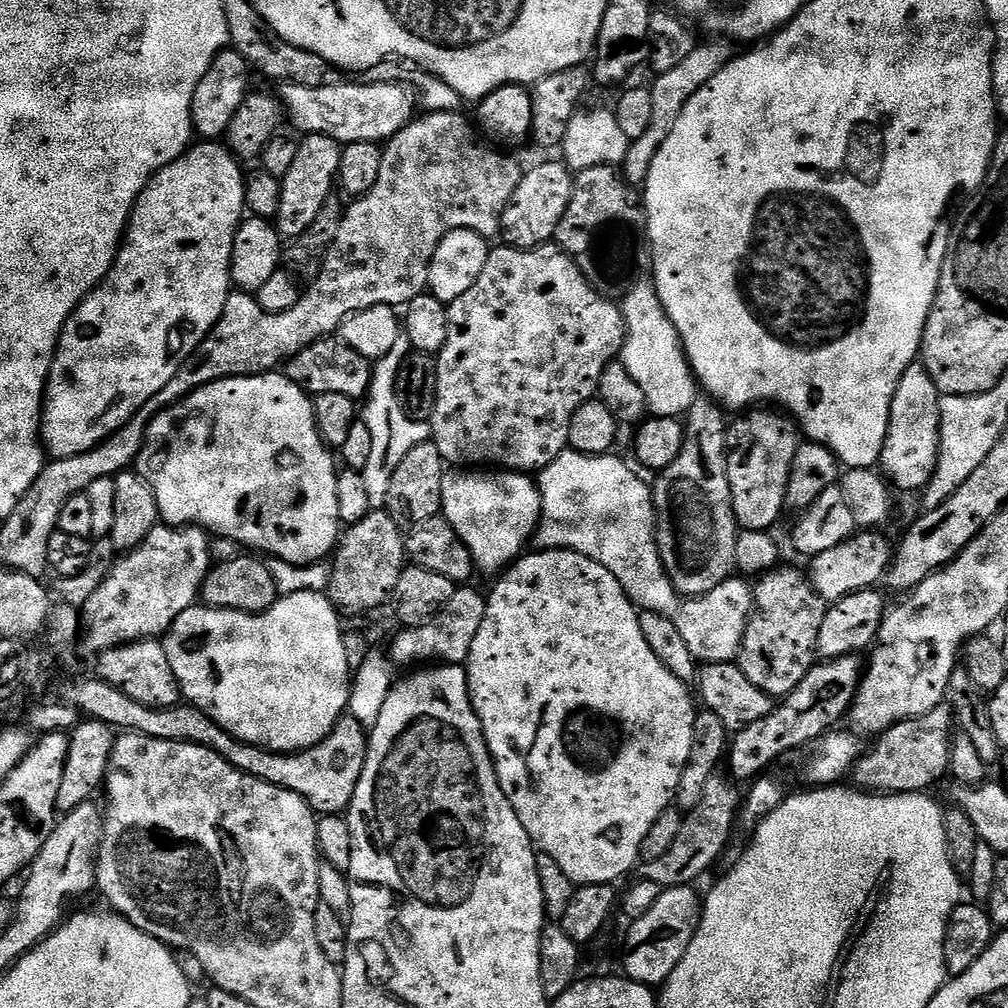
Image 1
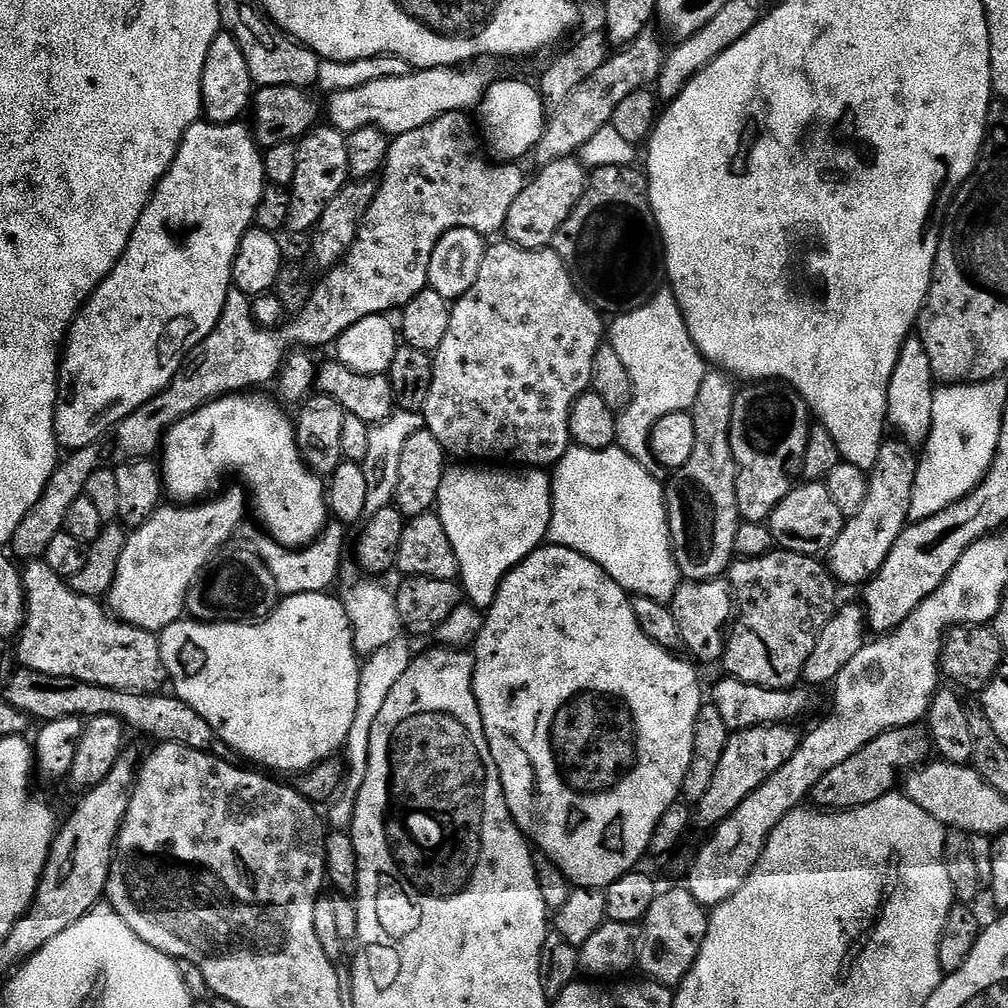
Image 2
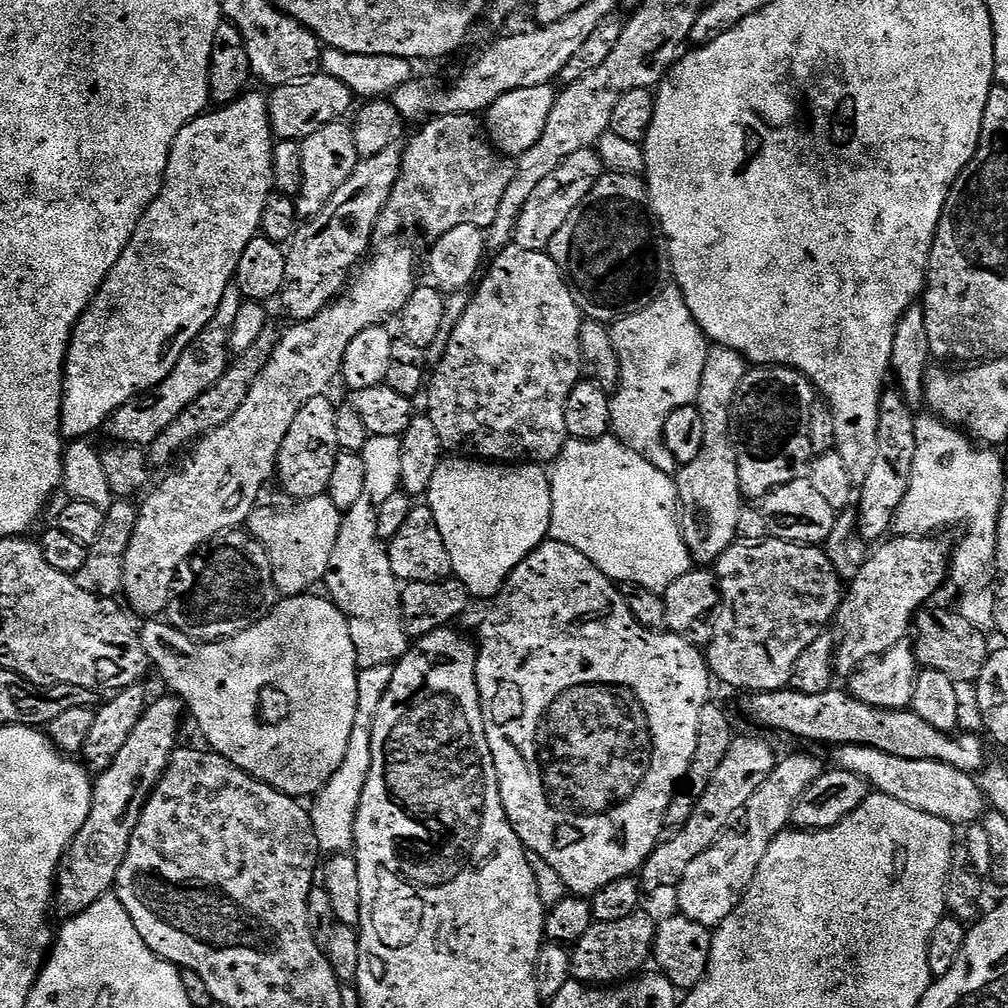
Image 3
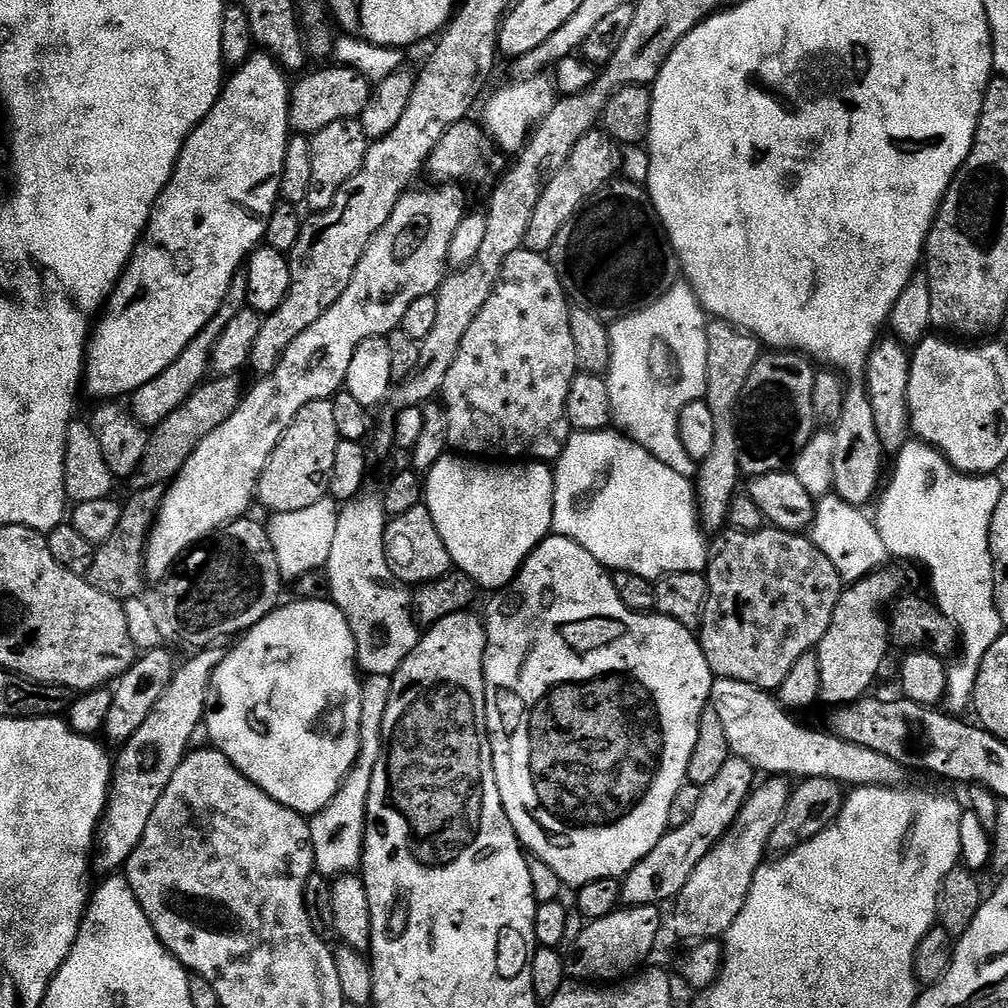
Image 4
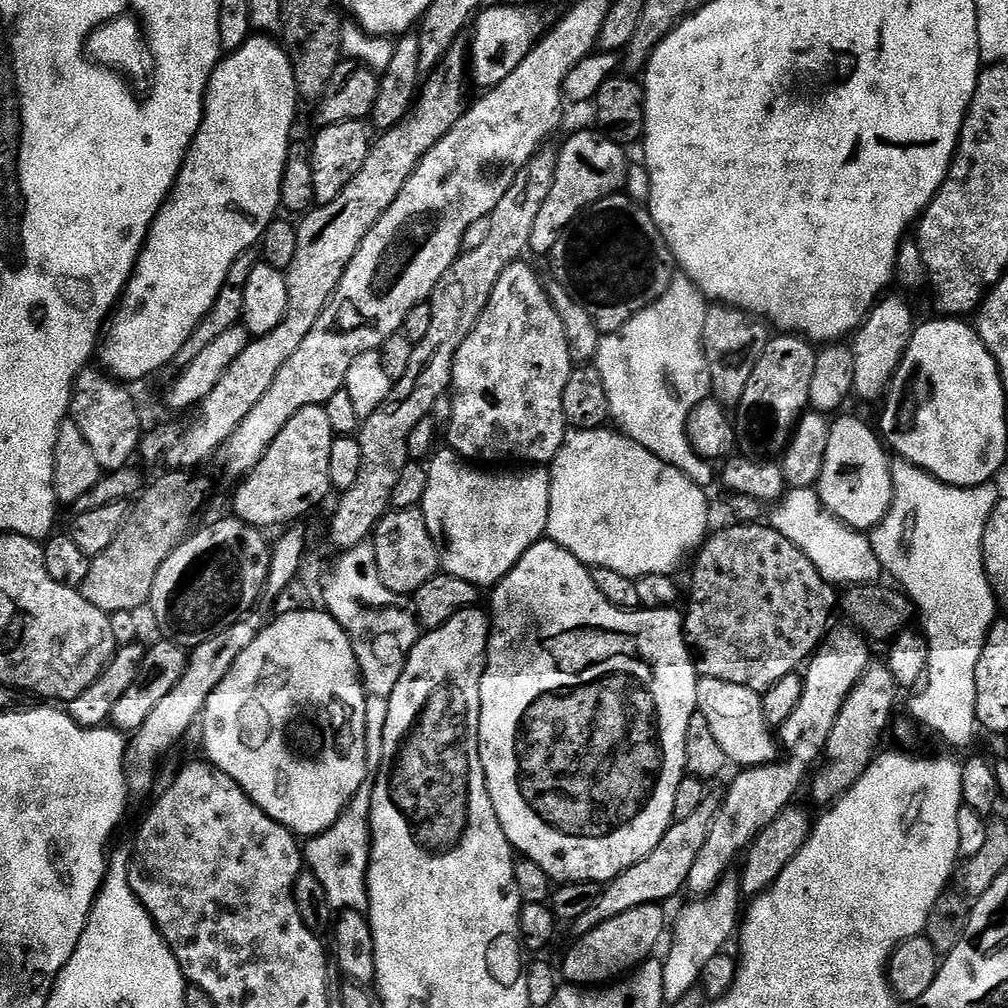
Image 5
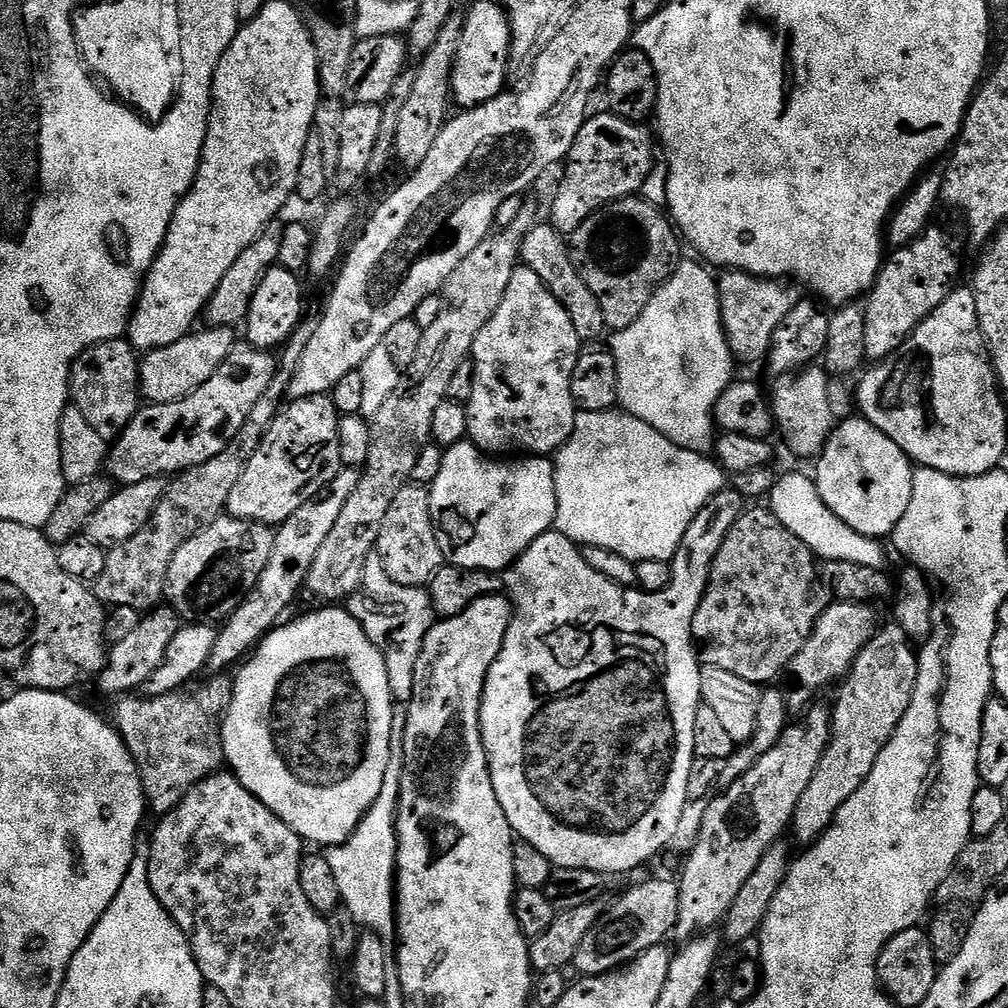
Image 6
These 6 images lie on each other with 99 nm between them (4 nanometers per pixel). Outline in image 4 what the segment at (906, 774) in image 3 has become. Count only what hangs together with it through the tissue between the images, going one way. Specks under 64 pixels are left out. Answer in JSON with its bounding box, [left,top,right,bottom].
[709,677,906,788]

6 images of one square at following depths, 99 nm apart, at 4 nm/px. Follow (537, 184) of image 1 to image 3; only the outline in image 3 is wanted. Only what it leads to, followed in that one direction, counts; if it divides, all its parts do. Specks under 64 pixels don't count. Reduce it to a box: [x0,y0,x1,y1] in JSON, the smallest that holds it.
[514,147,605,252]

